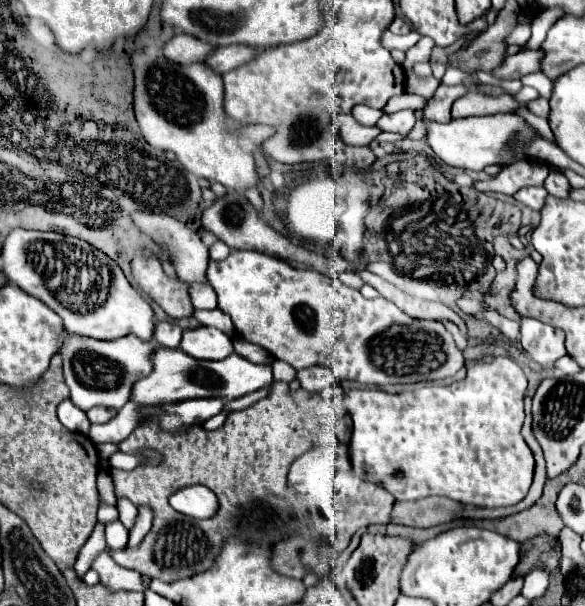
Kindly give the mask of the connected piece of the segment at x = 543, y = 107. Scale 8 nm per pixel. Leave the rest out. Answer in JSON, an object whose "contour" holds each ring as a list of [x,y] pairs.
{"contour":[[[546,98],[532,100],[532,102],[528,104],[528,108],[530,108],[530,112],[534,112],[534,114],[536,114],[536,116],[540,116],[540,118],[548,118],[550,104],[548,104],[548,100],[546,100]]]}

